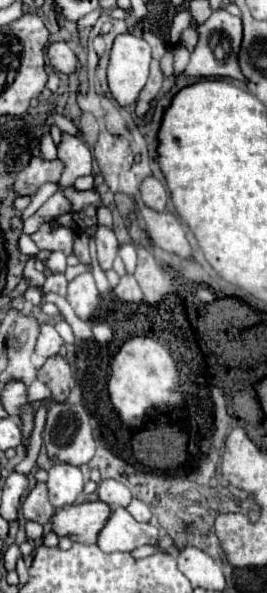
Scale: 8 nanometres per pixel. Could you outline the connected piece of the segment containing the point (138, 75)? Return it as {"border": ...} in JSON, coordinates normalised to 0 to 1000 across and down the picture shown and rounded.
{"border":[[[498,56],[438,59],[408,99],[408,150],[446,177],[513,170],[566,106],[566,79]]]}

